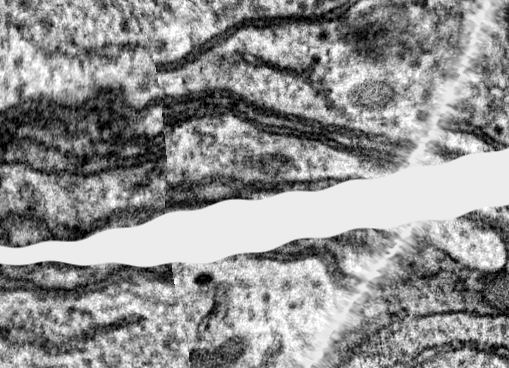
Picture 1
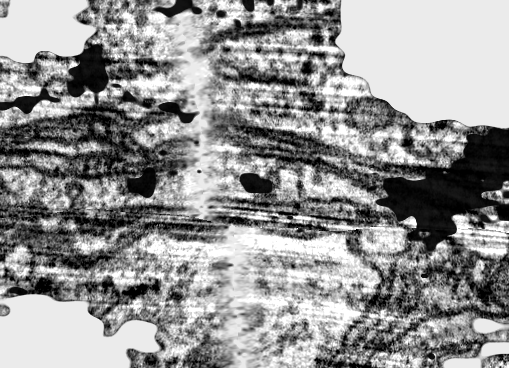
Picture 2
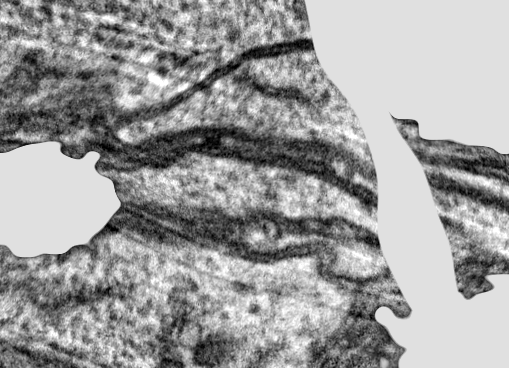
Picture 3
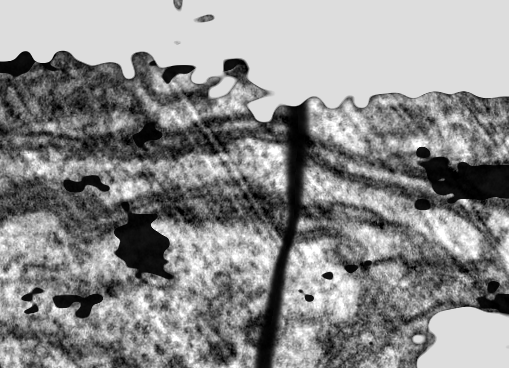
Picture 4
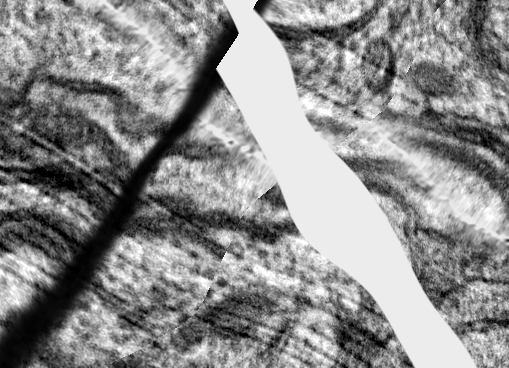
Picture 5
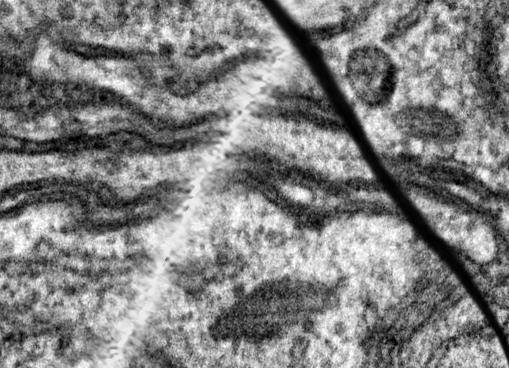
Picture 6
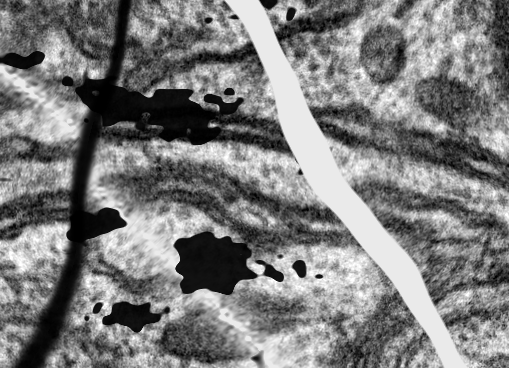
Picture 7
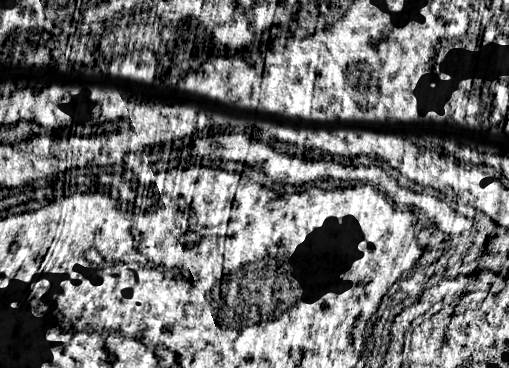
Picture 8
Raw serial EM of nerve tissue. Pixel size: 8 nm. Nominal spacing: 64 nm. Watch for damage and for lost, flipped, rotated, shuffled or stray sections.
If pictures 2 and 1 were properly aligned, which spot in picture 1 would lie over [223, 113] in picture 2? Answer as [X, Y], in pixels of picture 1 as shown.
[237, 90]

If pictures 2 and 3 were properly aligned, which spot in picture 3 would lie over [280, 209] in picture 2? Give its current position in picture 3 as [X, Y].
[279, 231]

